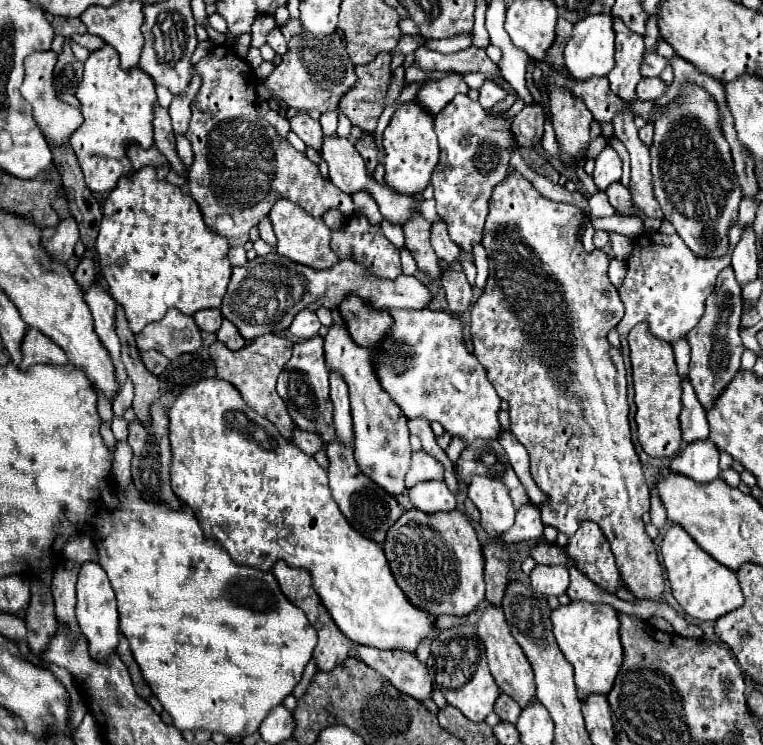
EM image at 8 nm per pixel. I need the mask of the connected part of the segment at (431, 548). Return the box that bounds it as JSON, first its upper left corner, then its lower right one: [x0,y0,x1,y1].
[381,508,483,616]

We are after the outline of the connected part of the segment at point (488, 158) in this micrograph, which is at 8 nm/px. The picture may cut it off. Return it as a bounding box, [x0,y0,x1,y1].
[431,94,515,252]

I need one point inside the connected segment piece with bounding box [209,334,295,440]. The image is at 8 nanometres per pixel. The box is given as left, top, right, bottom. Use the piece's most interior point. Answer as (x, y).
(254, 369)

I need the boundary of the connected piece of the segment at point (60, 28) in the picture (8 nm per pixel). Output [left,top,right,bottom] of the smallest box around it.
[53,18,87,38]

